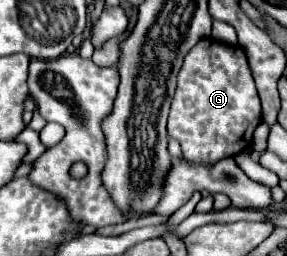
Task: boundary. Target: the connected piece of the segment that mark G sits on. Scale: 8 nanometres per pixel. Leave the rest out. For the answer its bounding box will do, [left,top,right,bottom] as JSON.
[167,38,261,166]

